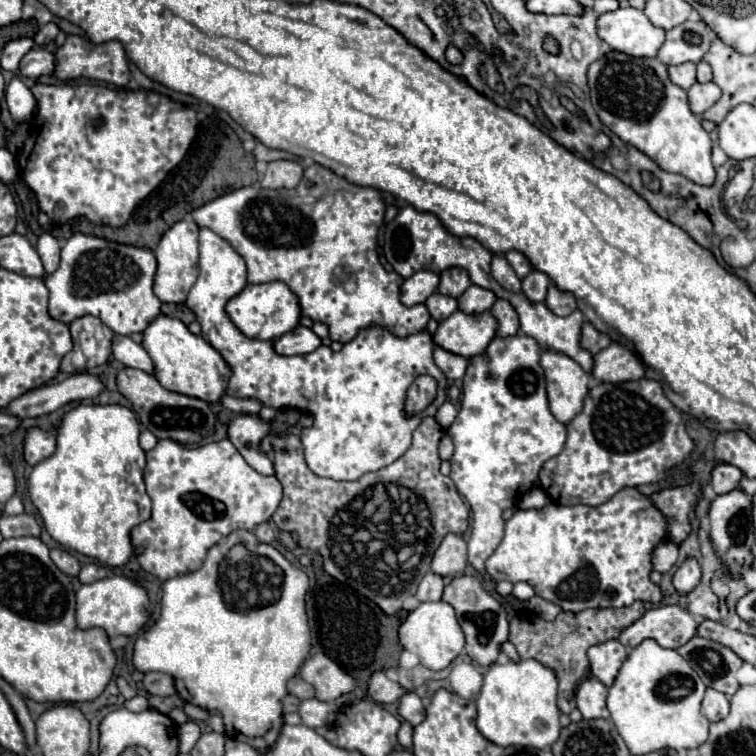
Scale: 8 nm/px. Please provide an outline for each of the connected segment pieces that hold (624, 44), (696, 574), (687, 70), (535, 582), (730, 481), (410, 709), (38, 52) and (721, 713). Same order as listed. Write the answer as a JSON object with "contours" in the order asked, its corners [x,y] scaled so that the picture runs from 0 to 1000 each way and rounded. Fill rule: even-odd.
{"contours":[[[[833,8],[794,19],[788,42],[810,66],[841,77],[865,77],[881,50],[881,42],[865,34],[849,13]]],[[[910,738],[889,762],[889,775],[897,786],[915,783],[926,770],[926,749],[918,738]]],[[[905,82],[905,85],[897,85],[897,87],[884,87],[884,98],[886,98],[886,106],[892,111],[910,119],[921,108],[921,85]]],[[[823,646],[794,669],[725,667],[717,675],[683,675],[669,690],[664,717],[643,741],[643,754],[656,770],[696,770],[706,778],[709,788],[759,812],[778,804],[825,804],[841,794],[870,799],[876,794],[876,780],[860,767],[862,730],[870,720],[886,714],[881,698],[884,685],[841,646]]],[[[950,611],[947,619],[942,622],[942,646],[947,653],[960,653],[971,646],[976,646],[976,638],[981,632],[981,622],[960,614],[960,611]]],[[[540,915],[537,921],[532,921],[526,942],[529,942],[529,947],[532,947],[534,952],[540,952],[545,960],[553,960],[553,958],[561,952],[563,937],[561,937],[558,926],[556,926],[548,915]]],[[[45,61],[37,71],[32,71],[24,90],[26,101],[42,103],[42,106],[50,106],[53,101],[66,101],[69,93],[71,93],[71,71],[53,61]]],[[[937,910],[931,929],[929,929],[929,944],[942,955],[960,950],[963,947],[963,923],[955,915]]]]}

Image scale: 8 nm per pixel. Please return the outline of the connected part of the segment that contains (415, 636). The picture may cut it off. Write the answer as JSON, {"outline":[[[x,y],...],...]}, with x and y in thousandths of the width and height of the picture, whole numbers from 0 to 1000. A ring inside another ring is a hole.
{"outline":[[[558,796],[529,828],[529,852],[534,860],[556,868],[558,881],[569,886],[587,886],[614,860],[614,836],[601,815],[601,804],[593,796]]]}

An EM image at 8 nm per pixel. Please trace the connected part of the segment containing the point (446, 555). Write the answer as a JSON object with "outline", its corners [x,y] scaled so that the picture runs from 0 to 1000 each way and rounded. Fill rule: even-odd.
{"outline":[[[593,706],[571,738],[571,757],[582,762],[608,762],[616,751],[616,717],[611,709]]]}

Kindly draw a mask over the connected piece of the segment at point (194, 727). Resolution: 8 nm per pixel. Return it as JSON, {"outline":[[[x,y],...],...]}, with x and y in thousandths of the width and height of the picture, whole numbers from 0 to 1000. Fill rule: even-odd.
{"outline":[[[251,952],[251,955],[246,955],[246,958],[241,958],[235,963],[235,974],[238,974],[238,995],[246,997],[246,995],[251,995],[257,989],[262,976],[267,974],[267,963],[265,963],[262,955]]]}

